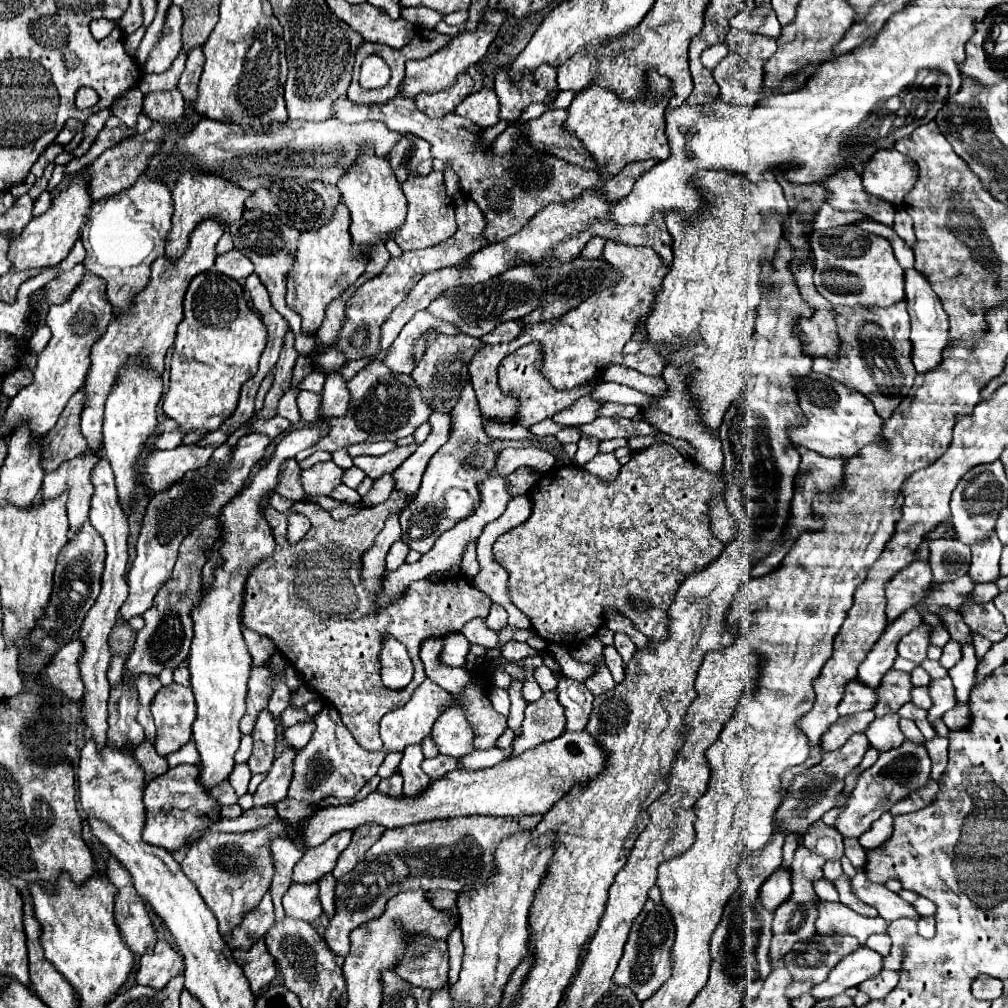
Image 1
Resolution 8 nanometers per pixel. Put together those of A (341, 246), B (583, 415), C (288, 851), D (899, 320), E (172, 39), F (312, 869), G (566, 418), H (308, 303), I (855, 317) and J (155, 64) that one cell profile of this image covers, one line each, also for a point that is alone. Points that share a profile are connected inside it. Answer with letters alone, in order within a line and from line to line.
A H
B G
C
D I
E J
F

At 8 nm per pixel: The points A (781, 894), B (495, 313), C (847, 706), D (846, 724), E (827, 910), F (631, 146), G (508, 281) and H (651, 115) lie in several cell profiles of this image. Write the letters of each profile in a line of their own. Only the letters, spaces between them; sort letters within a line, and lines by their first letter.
A
B G
C
D
E
F H

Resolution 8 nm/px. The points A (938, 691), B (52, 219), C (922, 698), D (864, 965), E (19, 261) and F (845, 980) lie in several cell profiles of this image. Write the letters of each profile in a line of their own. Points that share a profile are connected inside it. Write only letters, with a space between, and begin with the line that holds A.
A
B E
C
D F

